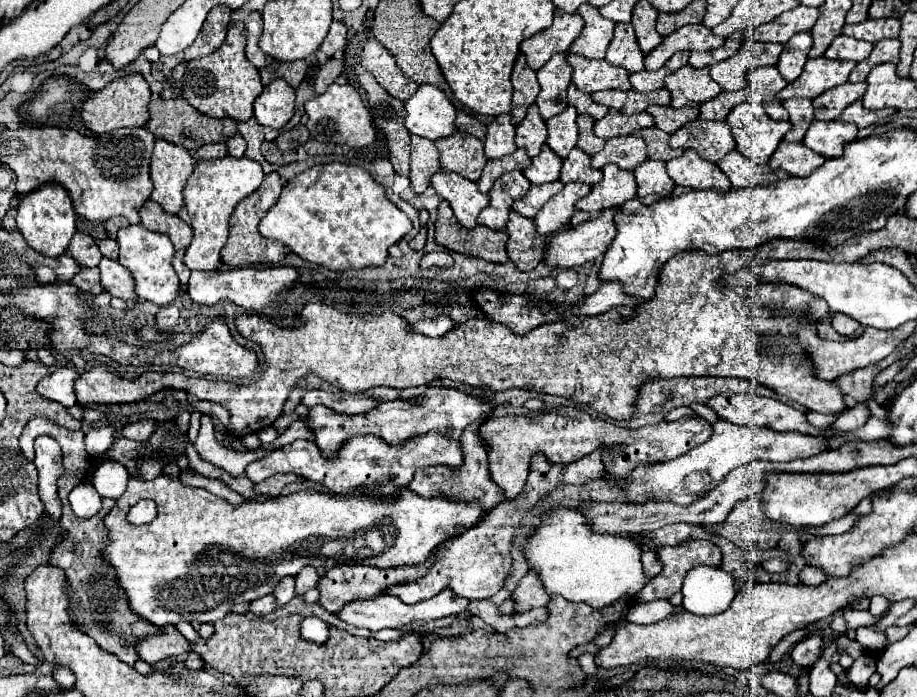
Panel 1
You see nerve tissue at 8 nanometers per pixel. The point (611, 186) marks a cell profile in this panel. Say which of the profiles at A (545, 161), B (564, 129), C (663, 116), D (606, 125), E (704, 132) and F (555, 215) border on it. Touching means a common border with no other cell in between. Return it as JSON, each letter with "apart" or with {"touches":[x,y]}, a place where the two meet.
{"A":"apart","B":"apart","C":"apart","D":"apart","E":"apart","F":{"touches":[581,197]}}

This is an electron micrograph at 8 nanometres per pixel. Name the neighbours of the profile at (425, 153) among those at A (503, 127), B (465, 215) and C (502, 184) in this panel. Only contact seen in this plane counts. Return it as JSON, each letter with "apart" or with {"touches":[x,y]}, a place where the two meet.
{"A":"apart","B":{"touches":[432,175]},"C":"apart"}

